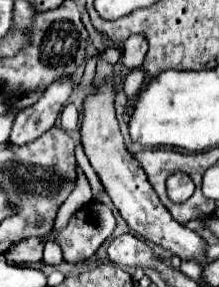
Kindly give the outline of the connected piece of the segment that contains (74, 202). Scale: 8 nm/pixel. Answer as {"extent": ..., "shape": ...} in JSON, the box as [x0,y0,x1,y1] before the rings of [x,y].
{"extent":[53,167,93,231],"shape":[[[77,167],[77,183],[75,183],[75,189],[71,191],[71,195],[65,199],[65,203],[61,205],[59,213],[57,213],[57,219],[55,219],[55,229],[53,231],[59,231],[67,225],[69,217],[83,205],[87,205],[87,201],[91,201],[93,195],[91,195],[91,185],[85,177],[85,173],[81,171],[81,167]]]}

